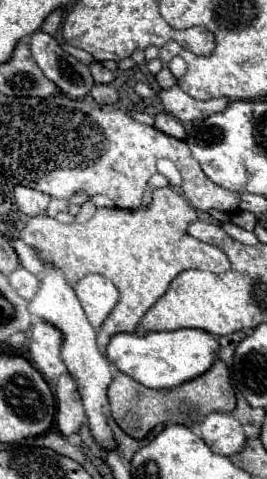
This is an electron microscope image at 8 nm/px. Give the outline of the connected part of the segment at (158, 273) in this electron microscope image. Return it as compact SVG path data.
M159 187L159 189L153 189L149 207L97 209L95 215L87 223L71 223L71 225L61 225L53 217L37 215L37 217L31 217L27 221L27 225L23 227L19 237L29 247L33 247L37 251L37 255L45 263L51 263L51 265L59 267L65 273L65 279L67 279L67 283L71 287L75 287L81 281L81 277L85 277L89 273L107 275L115 283L115 287L121 293L119 303L117 303L115 311L107 317L107 321L101 325L99 335L97 335L99 351L105 355L105 349L107 349L107 343L111 341L111 337L115 333L135 333L135 327L141 321L141 317L167 291L169 283L181 271L185 271L185 269L203 269L203 271L211 271L211 273L223 273L223 271L229 269L229 259L217 245L199 241L199 239L195 239L195 237L191 237L187 233L189 225L195 219L197 219L197 211L191 207L191 203L187 203L187 199L179 191L175 191L173 187Z

